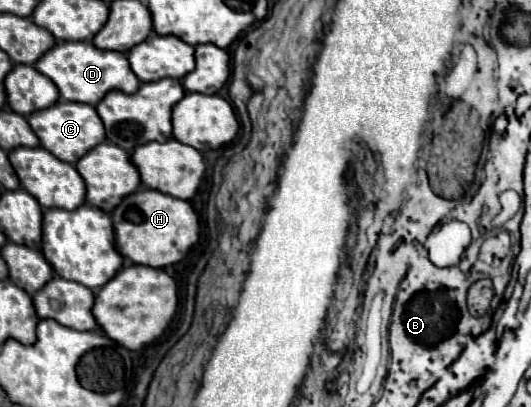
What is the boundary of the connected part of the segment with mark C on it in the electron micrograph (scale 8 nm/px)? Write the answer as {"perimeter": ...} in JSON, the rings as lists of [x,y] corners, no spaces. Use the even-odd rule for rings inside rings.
{"perimeter":[[[59,100],[51,108],[33,112],[27,120],[33,132],[39,136],[41,146],[55,154],[59,160],[69,164],[77,164],[79,158],[83,158],[91,148],[103,142],[103,122],[99,120],[99,116],[95,116],[95,108],[89,104]]]}

